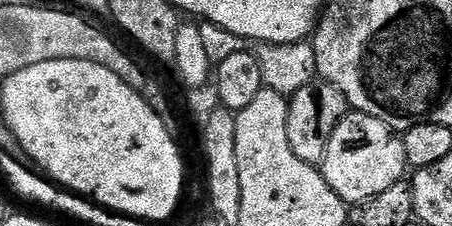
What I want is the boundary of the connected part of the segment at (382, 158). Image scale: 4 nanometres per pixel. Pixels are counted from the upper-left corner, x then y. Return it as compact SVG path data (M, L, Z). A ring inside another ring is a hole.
M351 109L329 137L321 170L333 193L337 193L344 203L354 205L397 185L408 174L409 168L402 138L385 125L385 121L377 121L377 117Z

